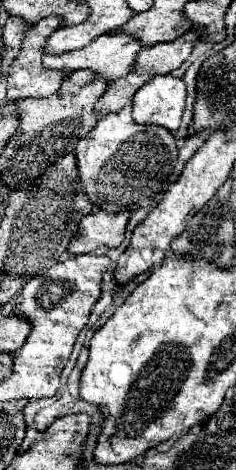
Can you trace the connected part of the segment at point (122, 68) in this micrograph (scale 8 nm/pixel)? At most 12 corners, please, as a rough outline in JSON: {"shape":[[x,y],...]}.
{"shape":[[101,35],[81,49],[45,55],[47,69],[77,69],[107,81],[129,73],[141,43]]}

